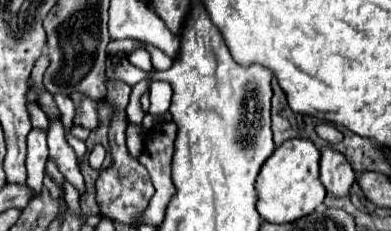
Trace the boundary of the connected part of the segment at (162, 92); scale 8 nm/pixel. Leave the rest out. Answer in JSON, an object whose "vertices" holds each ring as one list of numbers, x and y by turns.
{"vertices":[[151,83,149,87,149,97,151,97,151,107,149,113,153,115,165,115,169,105,171,105,171,85,167,83]]}

